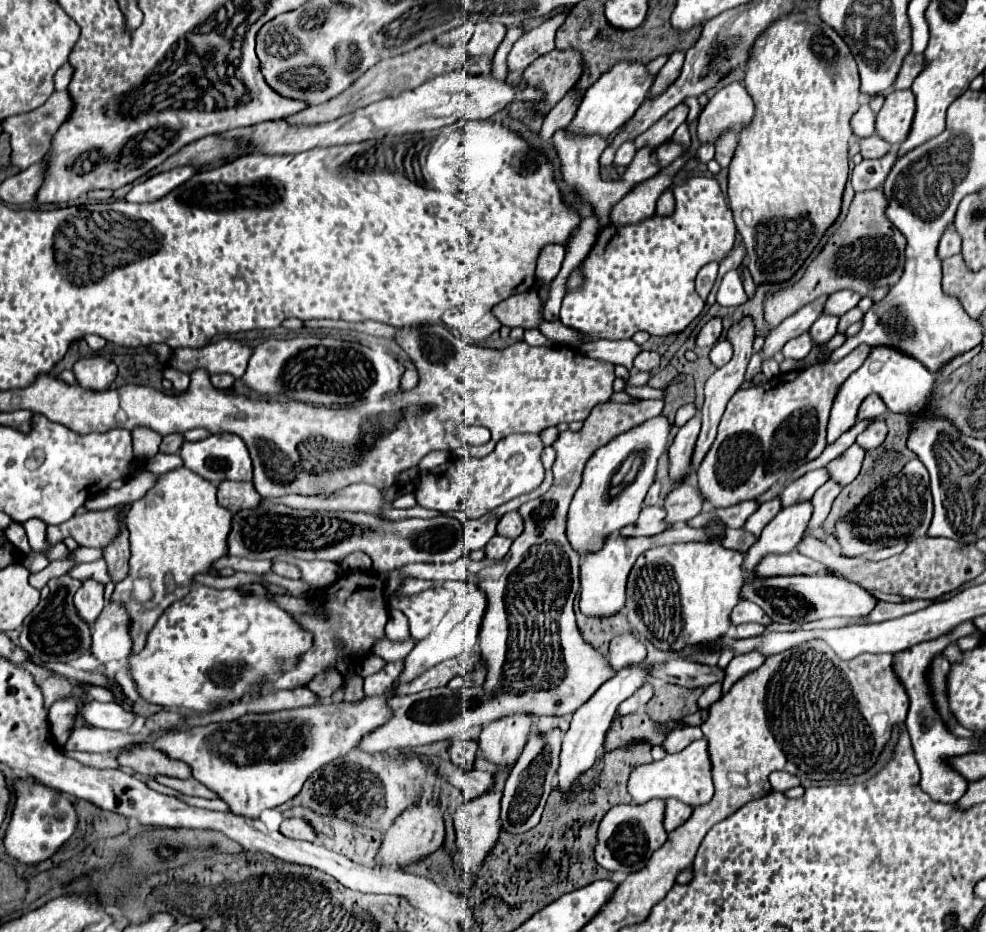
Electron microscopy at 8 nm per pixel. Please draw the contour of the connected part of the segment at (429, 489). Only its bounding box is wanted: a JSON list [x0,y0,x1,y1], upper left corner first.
[413,434,545,518]

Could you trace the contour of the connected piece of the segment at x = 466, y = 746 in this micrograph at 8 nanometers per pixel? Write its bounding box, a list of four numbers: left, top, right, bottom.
[449,740,477,772]

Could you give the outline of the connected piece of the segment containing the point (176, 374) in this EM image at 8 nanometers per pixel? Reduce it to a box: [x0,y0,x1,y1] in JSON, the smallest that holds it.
[163,368,189,390]

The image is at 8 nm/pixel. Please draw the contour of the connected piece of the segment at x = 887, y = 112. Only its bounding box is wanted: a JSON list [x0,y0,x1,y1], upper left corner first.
[877,90,915,144]

